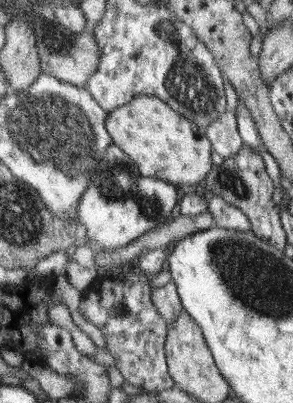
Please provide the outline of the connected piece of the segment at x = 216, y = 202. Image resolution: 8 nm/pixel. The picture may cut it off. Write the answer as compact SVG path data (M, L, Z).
M206 186L204 196L209 201L214 225L221 228L244 230L245 232L252 230L251 221L239 207L228 203L222 196L219 196L210 188L206 188Z

